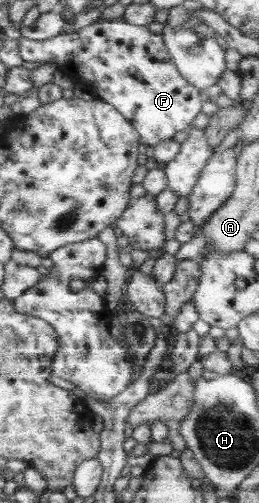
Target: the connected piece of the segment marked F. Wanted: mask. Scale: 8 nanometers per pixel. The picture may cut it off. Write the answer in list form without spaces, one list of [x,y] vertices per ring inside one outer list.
[[[117,18],[45,41],[22,36],[17,41],[25,62],[57,63],[62,74],[81,81],[82,89],[117,107],[142,134],[144,147],[154,148],[178,132],[191,131],[194,118],[202,113],[201,90],[177,70],[162,34],[150,32],[146,26]]]

